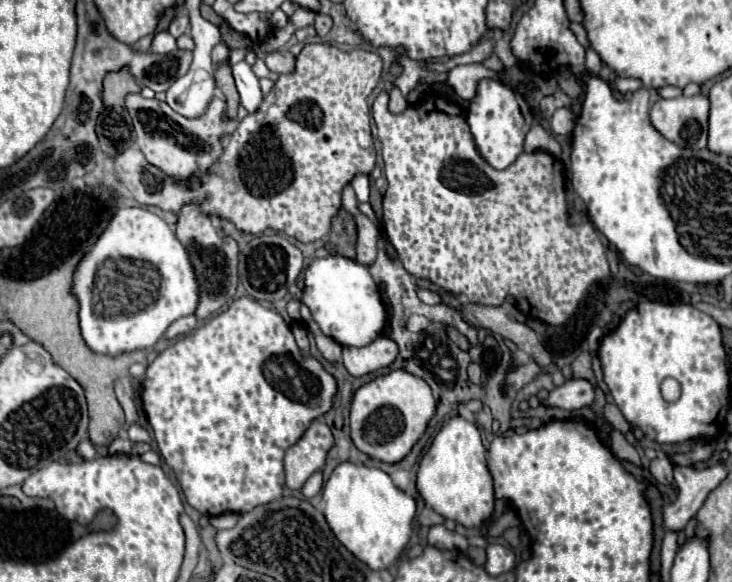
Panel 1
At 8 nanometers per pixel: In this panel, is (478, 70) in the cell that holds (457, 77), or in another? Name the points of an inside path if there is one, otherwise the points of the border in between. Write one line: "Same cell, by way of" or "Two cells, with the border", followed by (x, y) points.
Same cell, by way of (467, 72)

